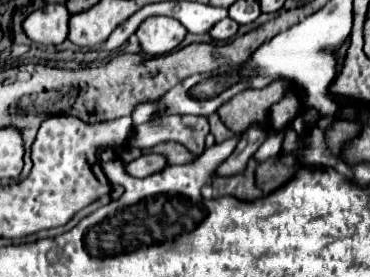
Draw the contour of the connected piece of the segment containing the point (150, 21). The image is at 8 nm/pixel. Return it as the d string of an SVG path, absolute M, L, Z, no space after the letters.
M151 16L137 28L141 48L149 56L161 56L175 50L185 34L185 26L169 16Z

